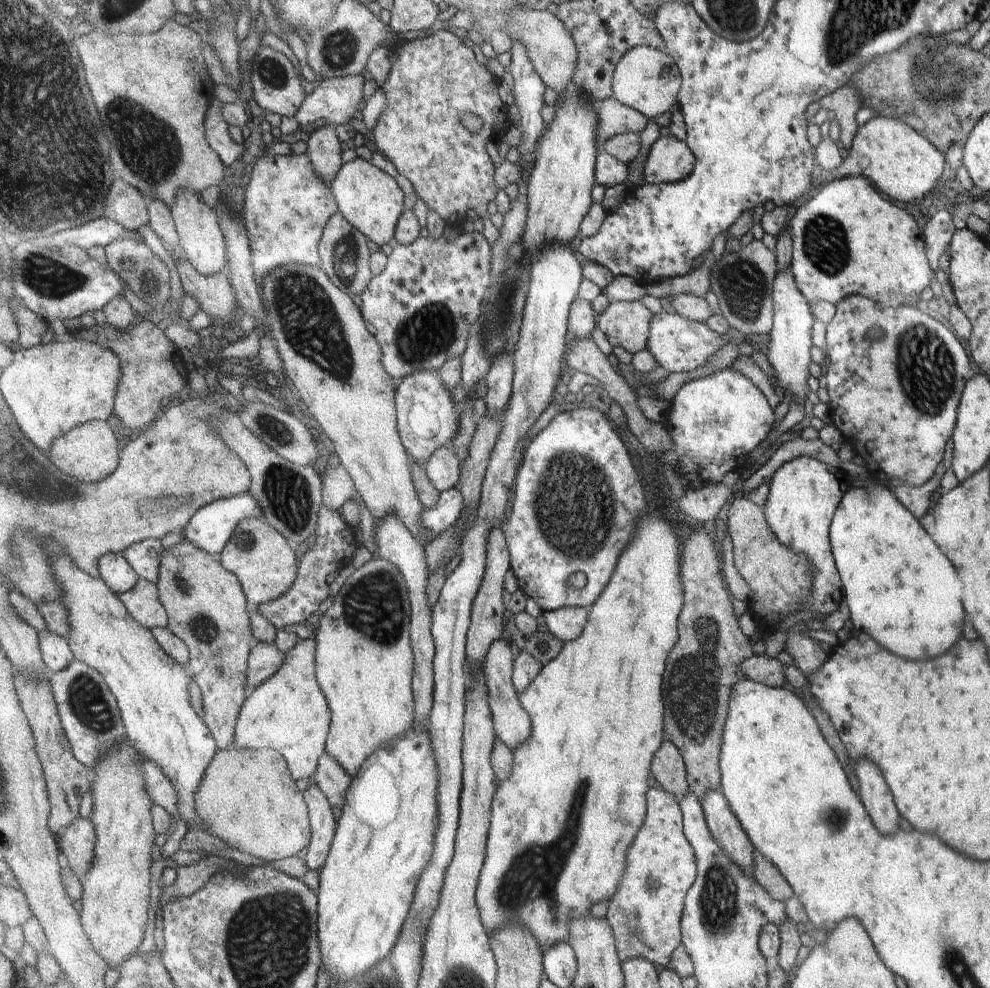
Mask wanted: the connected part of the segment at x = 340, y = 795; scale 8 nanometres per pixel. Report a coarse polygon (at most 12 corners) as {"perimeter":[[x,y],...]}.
{"perimeter":[[325,754],[316,786],[343,809],[352,777]]}

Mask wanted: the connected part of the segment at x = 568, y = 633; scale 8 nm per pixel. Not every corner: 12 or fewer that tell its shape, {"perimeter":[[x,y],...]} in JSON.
{"perimeter":[[566,607],[543,616],[549,631],[565,642],[581,637],[587,607]]}

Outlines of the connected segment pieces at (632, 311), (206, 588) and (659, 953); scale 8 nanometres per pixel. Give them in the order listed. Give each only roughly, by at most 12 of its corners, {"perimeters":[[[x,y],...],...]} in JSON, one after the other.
{"perimeters":[[[639,301],[610,303],[598,320],[613,347],[648,348],[654,315]],[[218,557],[161,558],[169,629],[190,649],[203,720],[235,748],[255,638]],[[672,793],[648,817],[605,916],[620,960],[671,966],[696,853]]]}

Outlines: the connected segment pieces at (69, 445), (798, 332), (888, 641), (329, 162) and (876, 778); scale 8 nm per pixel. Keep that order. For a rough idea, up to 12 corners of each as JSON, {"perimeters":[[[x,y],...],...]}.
{"perimeters":[[[106,421],[53,441],[53,464],[83,483],[117,471],[121,447]],[[790,269],[770,293],[764,352],[779,395],[807,405],[814,319]],[[849,481],[828,540],[854,629],[911,660],[959,638],[917,519]],[[335,125],[319,128],[306,155],[331,186],[344,166]],[[877,766],[852,768],[873,827],[893,833],[901,817]]]}

